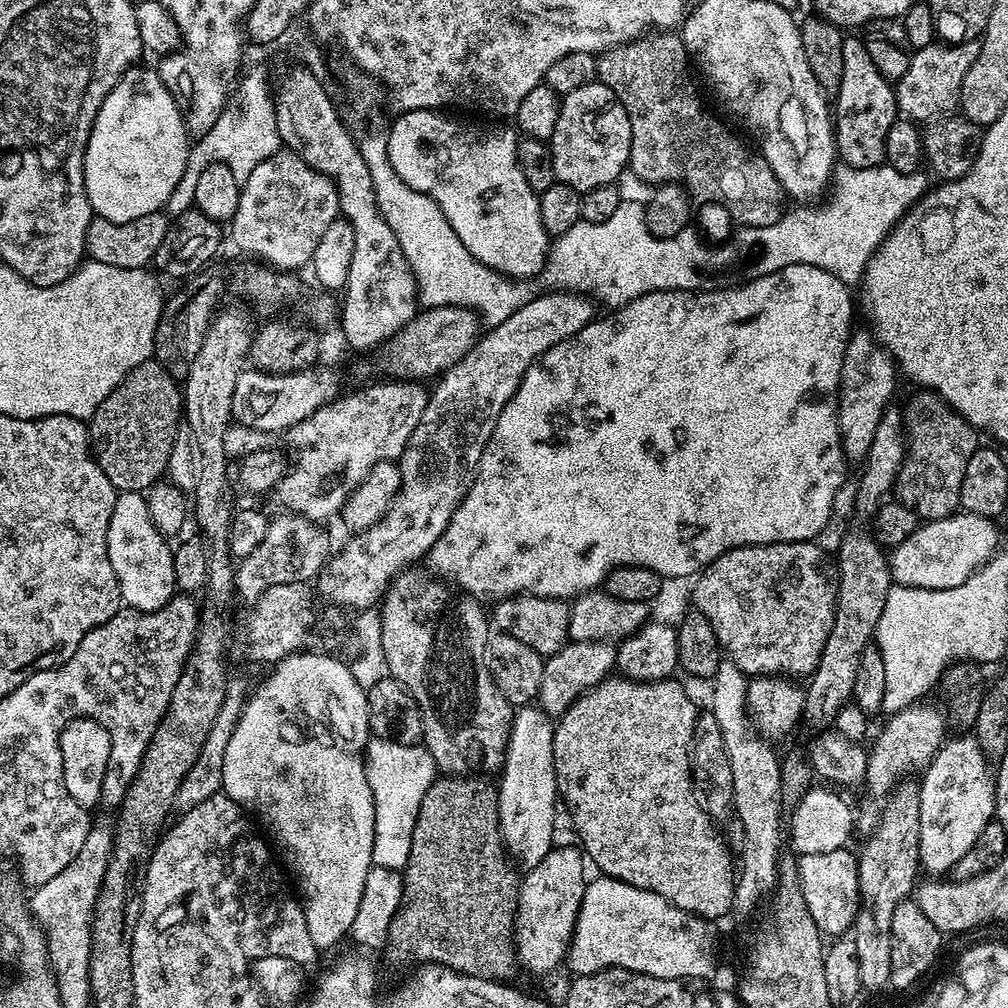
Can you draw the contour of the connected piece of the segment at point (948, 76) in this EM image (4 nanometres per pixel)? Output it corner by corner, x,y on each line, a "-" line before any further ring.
979,39
967,40
964,44
933,42
924,48
915,49
909,69
894,84
897,109
913,122
931,122
951,113
960,103
962,78
966,78
966,70
974,66
979,49

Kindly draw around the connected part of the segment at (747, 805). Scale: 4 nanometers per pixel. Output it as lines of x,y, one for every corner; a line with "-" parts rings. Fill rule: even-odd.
727,660
719,661
717,672
715,673
711,684
712,685
712,713
710,713
711,719
713,720
713,723
715,723
719,730
722,731
722,734
724,736
724,741
726,743
726,750
728,752
728,755
730,757
730,768
731,768
731,784
732,784
732,791
730,793
730,801
732,800
734,804
734,810
740,820
740,824
742,826
742,834
744,836
744,840
740,840
738,847
740,850
740,876
738,880
738,887
737,887
737,893
736,893
736,902
734,909
735,911
740,914
742,913
743,916
747,915
748,913
751,913
753,911
753,908
755,907
756,903
762,896
766,894
767,887
770,883
770,878
773,875
773,853
776,853
776,840
777,836
779,836
779,832
776,832
776,829
778,827
778,815
777,810
775,807
775,792
776,792
776,786
777,786
777,779
778,779
778,760
779,755
774,752
770,746
766,744
766,742
762,741
762,738
758,737
758,734
752,730
750,726
750,722
748,722
748,718
746,718
746,713
744,711
744,697
746,695
746,686
748,685
749,679
742,674
740,670
732,662
729,662

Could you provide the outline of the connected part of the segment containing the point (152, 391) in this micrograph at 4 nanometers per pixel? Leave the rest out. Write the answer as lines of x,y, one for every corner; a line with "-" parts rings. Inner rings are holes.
148,359
130,370
92,415
88,424
92,454
117,488
147,489
167,473
179,424
181,427
181,385
157,360

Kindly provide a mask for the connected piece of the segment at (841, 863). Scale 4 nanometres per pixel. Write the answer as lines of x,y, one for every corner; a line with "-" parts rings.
848,846
803,853
800,865
802,882
806,890
806,902
810,902
810,910
814,910
814,918
825,937
848,938
855,931
856,913
860,906
856,857
853,849
851,852

